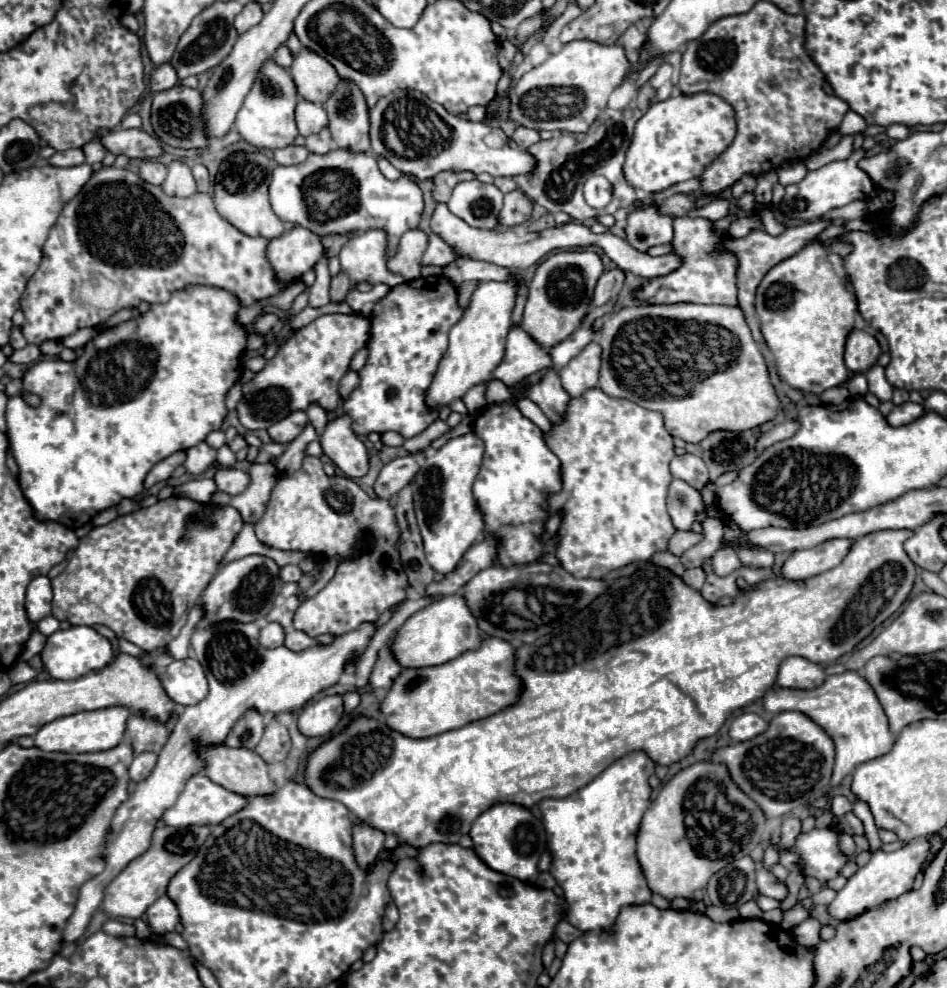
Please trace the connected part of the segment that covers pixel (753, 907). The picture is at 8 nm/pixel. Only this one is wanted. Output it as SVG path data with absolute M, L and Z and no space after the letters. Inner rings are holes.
M749 900L749 902L745 902L743 906L739 906L739 916L741 916L741 918L761 918L763 912L761 912L759 906L755 904L755 900Z

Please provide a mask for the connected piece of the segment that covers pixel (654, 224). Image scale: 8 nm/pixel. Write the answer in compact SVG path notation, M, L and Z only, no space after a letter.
M657 202L645 208L637 206L627 216L625 236L627 242L641 252L657 244L669 244L673 236L673 218L669 214L661 214Z

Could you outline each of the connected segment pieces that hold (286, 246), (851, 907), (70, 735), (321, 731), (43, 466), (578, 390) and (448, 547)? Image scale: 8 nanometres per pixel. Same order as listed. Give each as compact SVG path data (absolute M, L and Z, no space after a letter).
M295 226L291 232L273 238L267 248L267 258L275 274L285 282L299 280L323 254L321 236L307 228Z
M919 838L919 840L911 840L909 844L905 844L903 848L895 850L895 852L883 852L877 850L875 854L871 854L871 860L867 866L859 868L845 884L843 890L837 892L837 898L829 904L829 914L837 920L849 920L853 916L859 916L871 908L877 908L879 904L893 900L905 892L909 892L913 888L913 882L917 878L917 874L925 868L925 858L931 852L931 842L927 838Z
M111 706L91 712L77 712L67 718L57 718L51 724L45 724L35 734L35 746L39 750L49 752L101 752L117 746L123 742L123 734L127 730L127 718L131 716L131 710L125 706Z
M325 696L319 702L307 704L299 714L299 732L307 738L331 736L343 716L343 698Z
M203 286L187 288L183 292L175 292L175 296L171 296L171 300L167 304L153 304L147 314L141 314L139 318L123 322L123 324L111 328L109 332L99 334L93 342L89 342L89 364L85 364L87 366L85 374L79 372L79 376L77 376L75 364L63 362L63 360L39 360L27 370L27 374L23 376L23 390L29 394L37 394L41 398L41 406L31 408L23 402L21 396L15 396L15 398L9 398L5 416L7 416L7 438L11 444L13 456L17 460L17 466L19 466L19 486L21 486L27 502L31 504L37 520L53 520L67 528L77 530L77 528L89 524L91 518L95 514L99 514L101 510L117 506L125 498L137 496L143 490L143 480L145 480L147 472L157 462L161 462L163 458L167 458L179 450L187 450L187 448L203 442L211 430L221 428L221 424L227 416L225 394L237 382L237 378L241 374L239 358L245 350L245 332L241 326L235 324L237 312L239 312L239 302L235 300L235 296L231 296L229 292L223 292L221 288L203 288Z
M597 342L587 344L565 368L559 370L559 378L569 396L581 396L585 390L597 386L601 364L601 348Z
M473 434L451 438L435 454L425 458L425 464L413 478L413 500L417 524L425 542L425 556L431 568L439 574L449 574L467 548L483 534L483 512L473 496L473 480L479 474L483 458L483 442Z

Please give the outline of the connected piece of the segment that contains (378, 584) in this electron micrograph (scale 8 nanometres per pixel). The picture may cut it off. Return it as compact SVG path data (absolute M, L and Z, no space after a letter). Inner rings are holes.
M305 456L299 472L279 476L269 506L259 524L255 524L255 534L269 548L309 550L315 554L321 552L325 558L339 558L337 572L329 584L299 604L295 612L293 628L311 638L319 634L343 636L365 622L375 622L387 610L397 612L407 600L409 582L399 560L403 540L395 508L389 500L367 496L351 478L329 478L319 458ZM363 538L367 540L367 550L357 548ZM385 550L391 550L391 558Z

